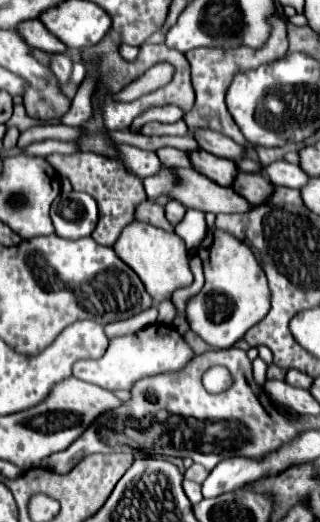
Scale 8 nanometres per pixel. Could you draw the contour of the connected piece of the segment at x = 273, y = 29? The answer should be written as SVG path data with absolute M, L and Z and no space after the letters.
M270 17L268 23L270 23L270 35L268 35L266 43L258 49L252 49L252 47L246 47L246 45L234 47L234 49L200 47L200 49L192 49L192 51L186 53L186 59L192 67L192 87L196 91L196 105L188 115L184 115L190 137L194 137L194 131L198 131L198 129L212 129L212 131L218 131L218 133L234 139L240 145L246 145L248 147L248 157L258 159L254 147L248 141L244 141L244 137L240 135L240 129L236 127L234 119L230 117L230 113L226 109L226 103L224 103L224 95L226 95L228 83L232 81L232 75L236 71L242 71L242 69L248 69L248 67L258 67L258 65L264 65L268 61L276 61L276 59L280 59L288 53L286 23L280 17Z

